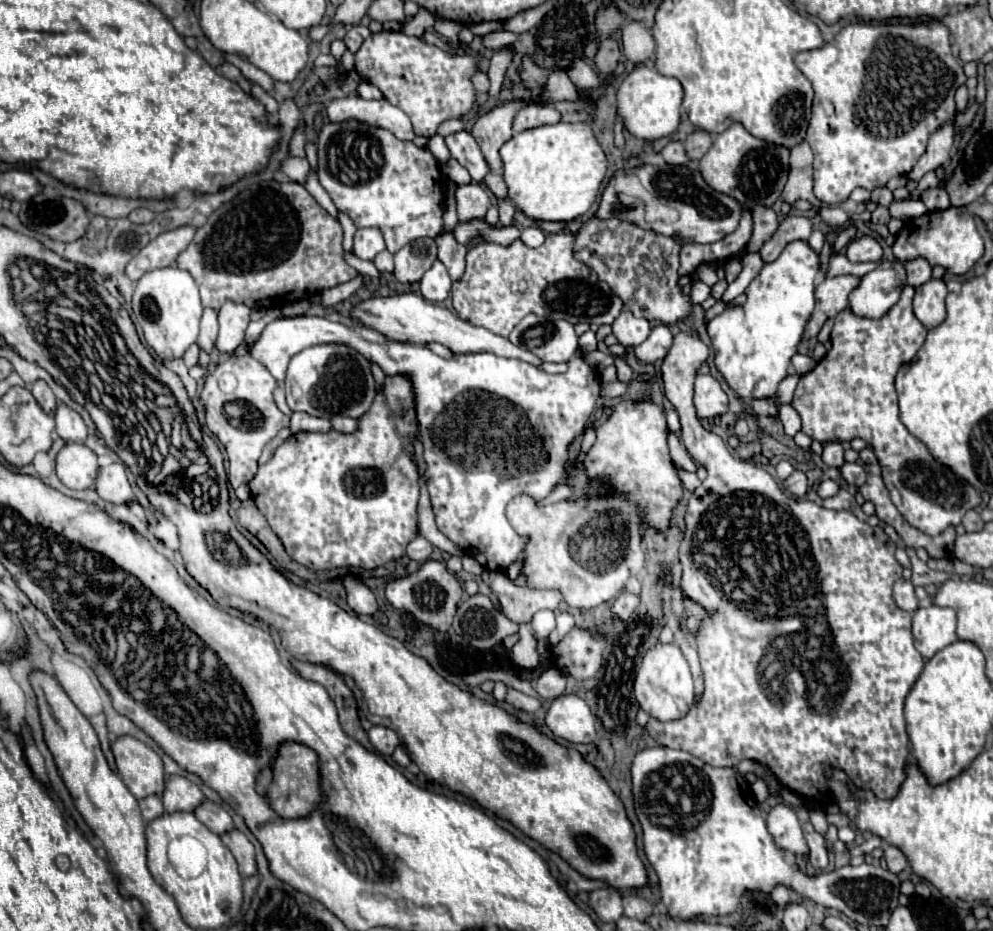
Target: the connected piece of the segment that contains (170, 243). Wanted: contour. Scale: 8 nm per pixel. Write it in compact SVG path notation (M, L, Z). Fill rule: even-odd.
M184 225L172 231L166 231L158 235L154 241L150 241L126 267L126 275L132 281L138 281L144 273L158 269L158 267L168 267L176 263L176 257L192 243L194 239L194 227Z

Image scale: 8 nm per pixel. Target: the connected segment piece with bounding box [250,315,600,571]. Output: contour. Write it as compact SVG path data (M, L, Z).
M314 315L290 319L280 317L268 323L264 333L250 347L250 355L254 355L254 359L258 359L270 371L270 375L278 379L278 383L284 383L290 357L306 347L324 343L344 343L354 347L366 359L378 363L386 375L408 373L412 377L420 441L424 445L424 459L428 465L428 493L434 507L436 525L462 549L464 555L474 557L484 569L506 571L516 559L522 557L528 543L526 537L512 529L506 517L506 505L520 493L526 493L534 499L544 499L560 483L564 477L564 465L568 461L568 447L578 435L584 433L600 397L600 373L588 365L580 353L572 357L572 365L564 373L556 375L548 375L526 361L506 359L492 353L460 353L454 359L442 359L426 347L390 341L374 329L362 325L348 329L342 323Z

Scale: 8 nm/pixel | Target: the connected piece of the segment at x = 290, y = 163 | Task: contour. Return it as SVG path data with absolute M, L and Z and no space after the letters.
M292 157L292 159L284 159L280 161L280 167L274 174L276 181L286 181L286 177L290 181L296 181L296 183L304 183L306 181L306 173L310 171L310 165L308 161L302 157Z

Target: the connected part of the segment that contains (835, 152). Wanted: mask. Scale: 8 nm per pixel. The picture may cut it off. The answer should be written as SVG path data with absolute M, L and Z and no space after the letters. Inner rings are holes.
M928 21L928 23L920 23L920 25L852 23L852 25L846 25L830 43L818 47L818 49L796 53L794 63L806 75L806 79L812 83L814 91L818 91L818 95L822 95L822 99L830 99L830 107L834 107L834 139L826 139L826 143L818 143L818 139L806 139L814 151L814 195L822 203L828 203L828 205L838 205L838 203L846 201L856 187L864 187L864 189L872 191L876 187L884 187L888 183L888 179L892 179L892 177L908 175L912 171L912 167L916 165L916 161L920 159L920 155L926 151L928 137L944 121L948 121L954 115L954 93L962 83L966 83L962 65L950 51L950 31L940 21Z

